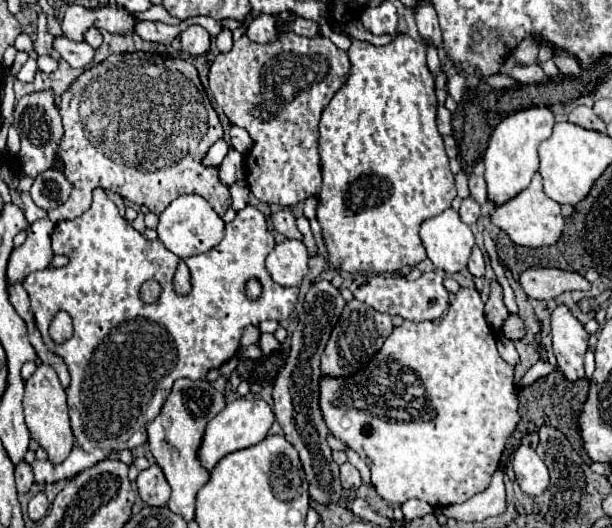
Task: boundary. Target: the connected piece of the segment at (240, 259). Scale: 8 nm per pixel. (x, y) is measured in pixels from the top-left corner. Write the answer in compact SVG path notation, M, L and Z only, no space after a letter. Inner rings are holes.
M102 188L94 190L94 202L88 212L84 212L80 218L56 224L52 234L52 249L56 254L68 254L70 262L64 268L48 268L28 274L24 288L30 296L36 326L42 334L44 344L56 356L60 356L70 370L72 382L66 394L70 408L70 426L76 442L70 456L60 464L54 464L50 460L36 460L32 464L34 482L54 484L58 480L68 480L82 470L92 468L96 462L108 458L112 452L142 446L148 440L148 422L160 414L160 408L178 378L206 380L206 374L212 368L220 368L238 352L238 342L244 334L244 328L258 328L264 320L286 320L298 302L300 290L296 286L286 288L276 284L266 272L264 260L274 244L276 242L266 228L262 212L248 204L236 214L234 222L226 224L226 234L216 248L186 260L190 268L190 292L182 296L176 294L172 284L178 258L166 250L160 240L146 240L140 232L136 232L120 216L116 204L106 196ZM250 278L256 278L262 284L262 294L258 300L250 300L246 296L246 284ZM146 280L156 280L162 286L162 294L154 304L144 304L140 300L140 286ZM58 310L66 310L74 322L74 334L64 344L56 344L48 336L48 322Z

